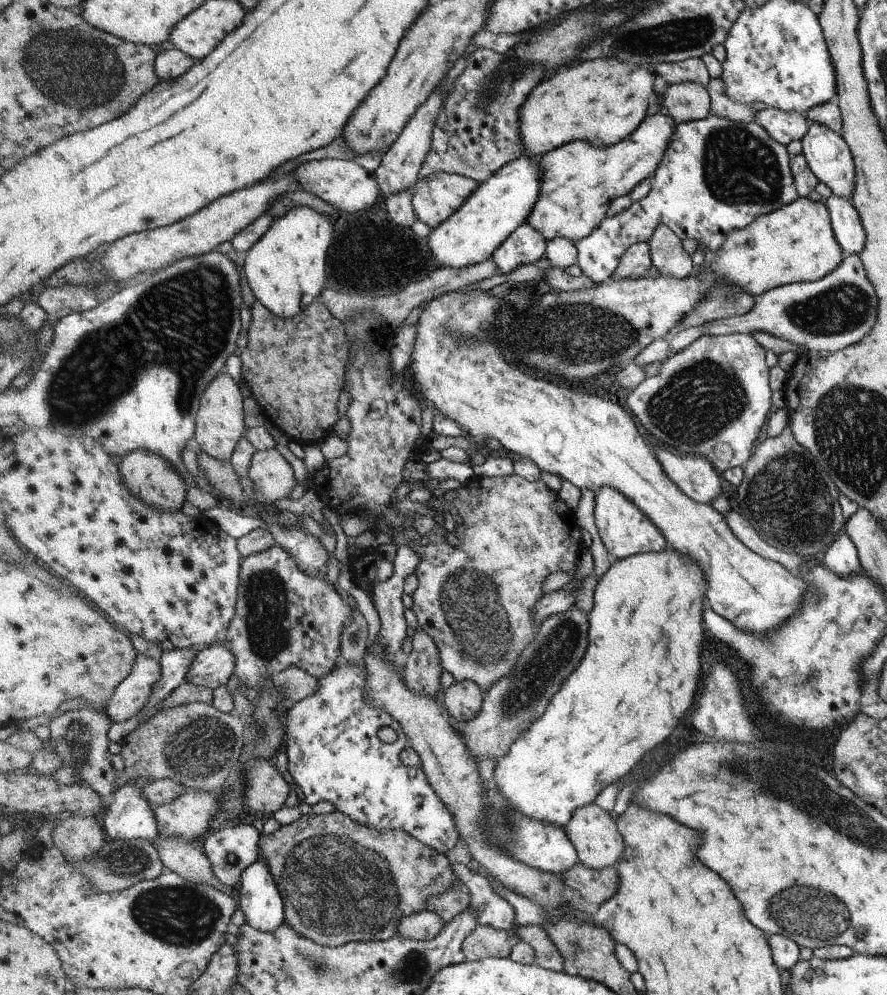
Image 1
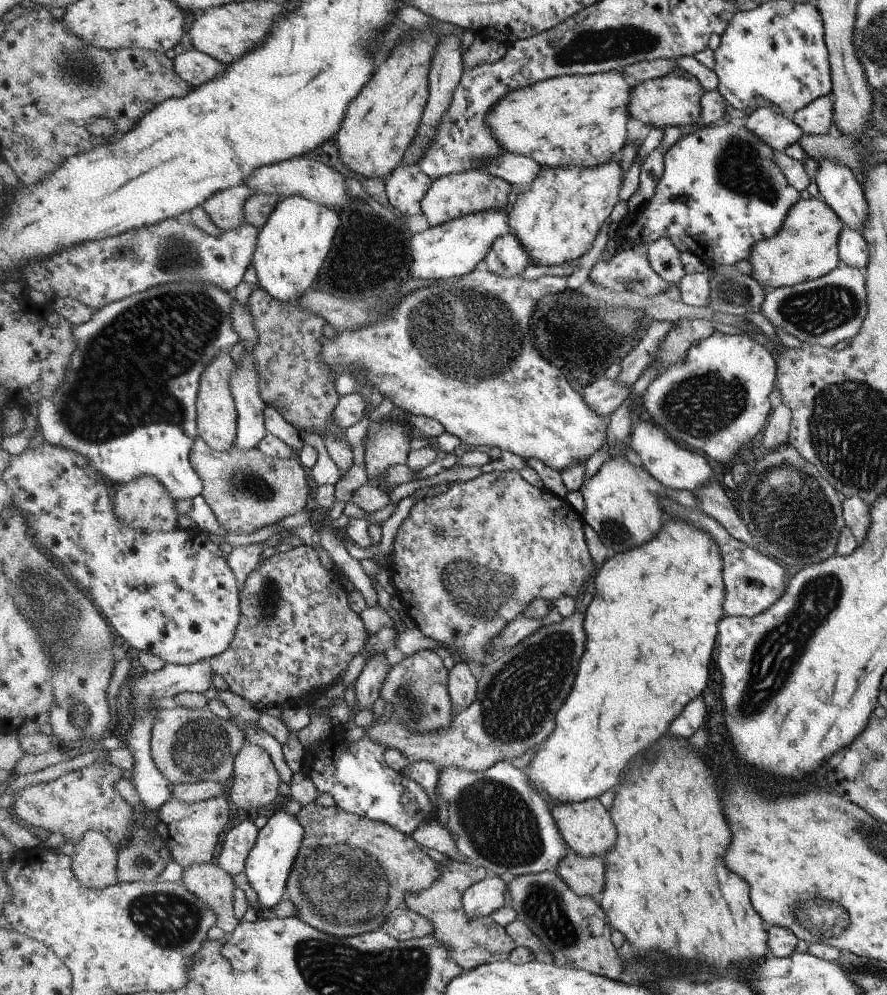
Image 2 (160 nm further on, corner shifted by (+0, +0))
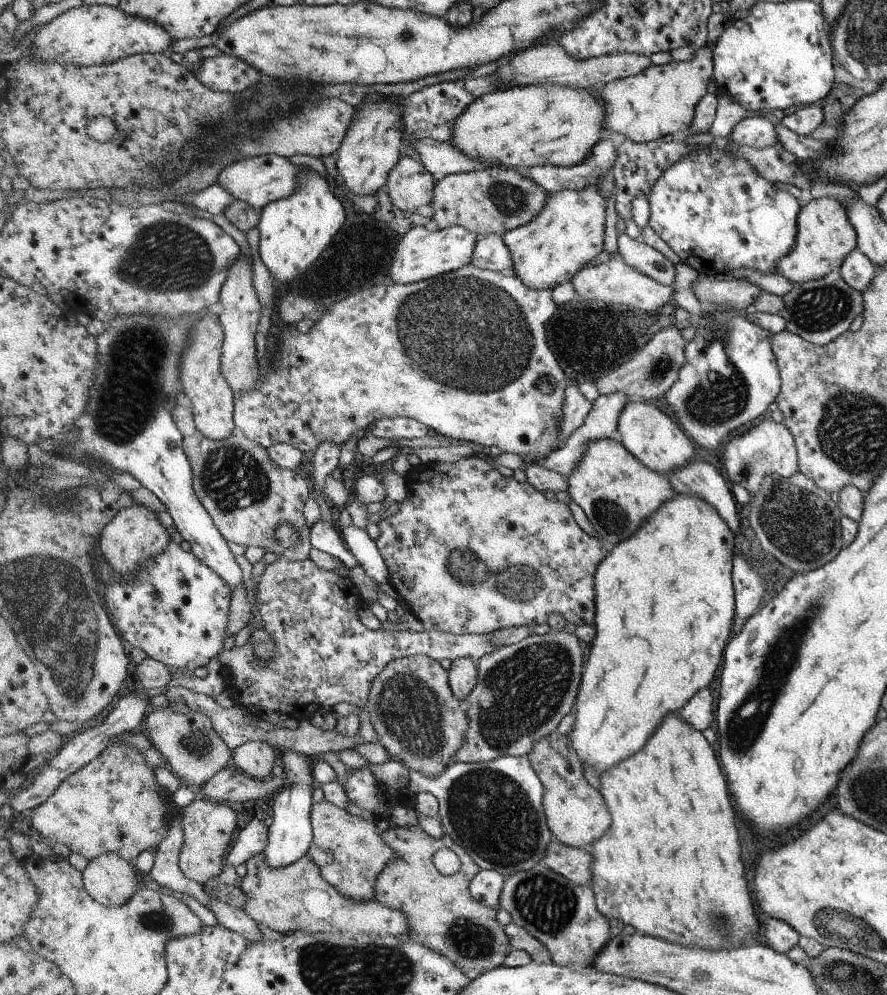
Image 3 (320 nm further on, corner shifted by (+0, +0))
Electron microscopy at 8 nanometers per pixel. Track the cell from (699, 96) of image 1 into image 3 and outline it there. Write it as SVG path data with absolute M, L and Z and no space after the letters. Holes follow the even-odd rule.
M702 46L692 60L652 65L638 75L614 80L592 90L602 102L606 102L606 135L617 132L632 142L653 142L668 134L675 137L687 134L696 117L697 106L708 93L713 75L713 50Z

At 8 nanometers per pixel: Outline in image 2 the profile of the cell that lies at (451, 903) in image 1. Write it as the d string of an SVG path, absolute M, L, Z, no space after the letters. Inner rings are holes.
M451 859L450 864L440 865L441 876L418 893L410 893L403 905L410 910L424 916L433 926L432 936L441 940L441 943L452 952L452 958L464 971L471 971L478 965L502 962L509 958L509 954L516 948L516 944L507 930L502 928L492 917L470 918L465 911L465 894L468 888L488 876L488 871L472 862Z

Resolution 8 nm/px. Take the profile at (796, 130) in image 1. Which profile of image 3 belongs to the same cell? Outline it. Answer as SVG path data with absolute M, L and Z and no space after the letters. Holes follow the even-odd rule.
M746 117L742 122L734 126L729 140L738 148L748 146L749 148L762 149L773 147L780 142L781 134L774 120L767 117Z

